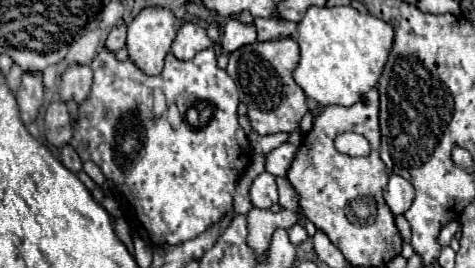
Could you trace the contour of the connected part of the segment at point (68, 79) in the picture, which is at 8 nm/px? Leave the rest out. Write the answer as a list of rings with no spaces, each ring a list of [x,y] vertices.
[[[74,65],[74,67],[68,67],[66,73],[62,75],[58,93],[62,101],[72,99],[78,105],[82,105],[90,95],[90,87],[92,87],[92,69],[86,65]]]

